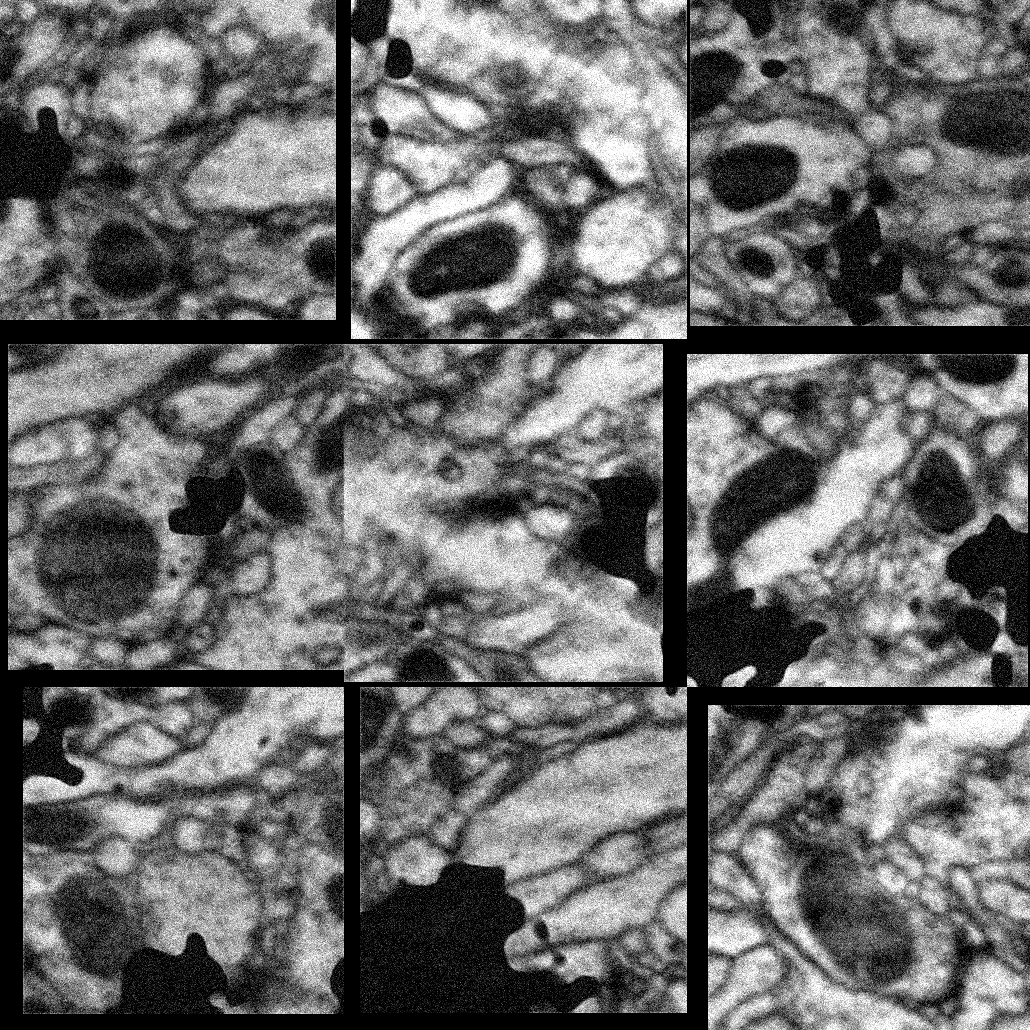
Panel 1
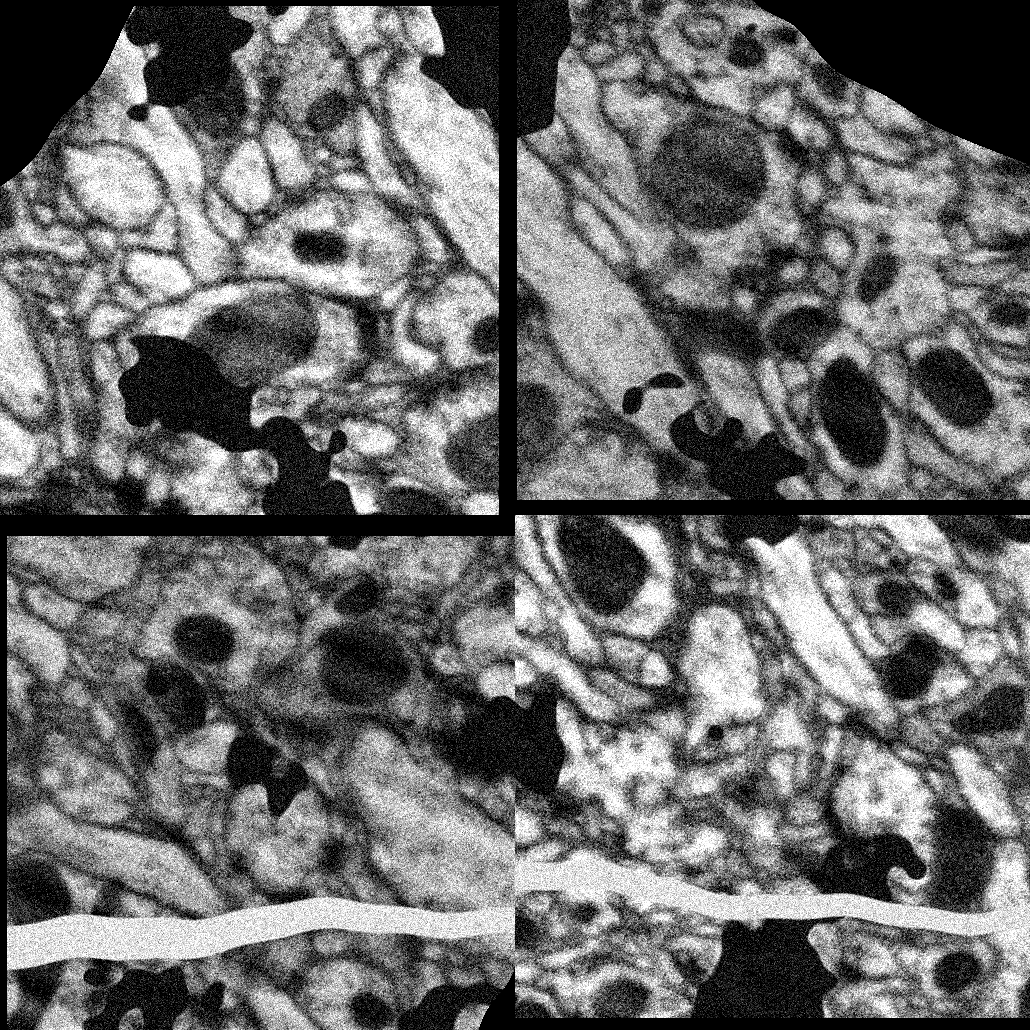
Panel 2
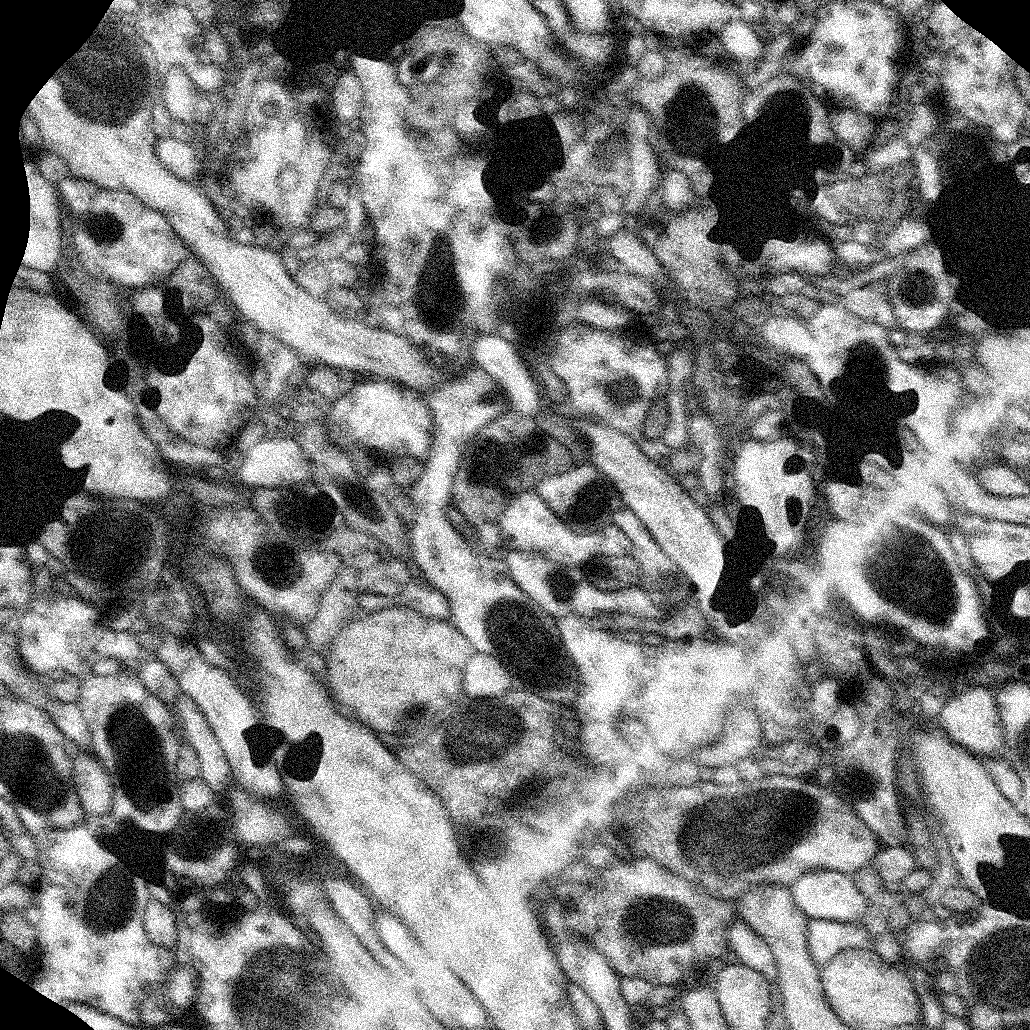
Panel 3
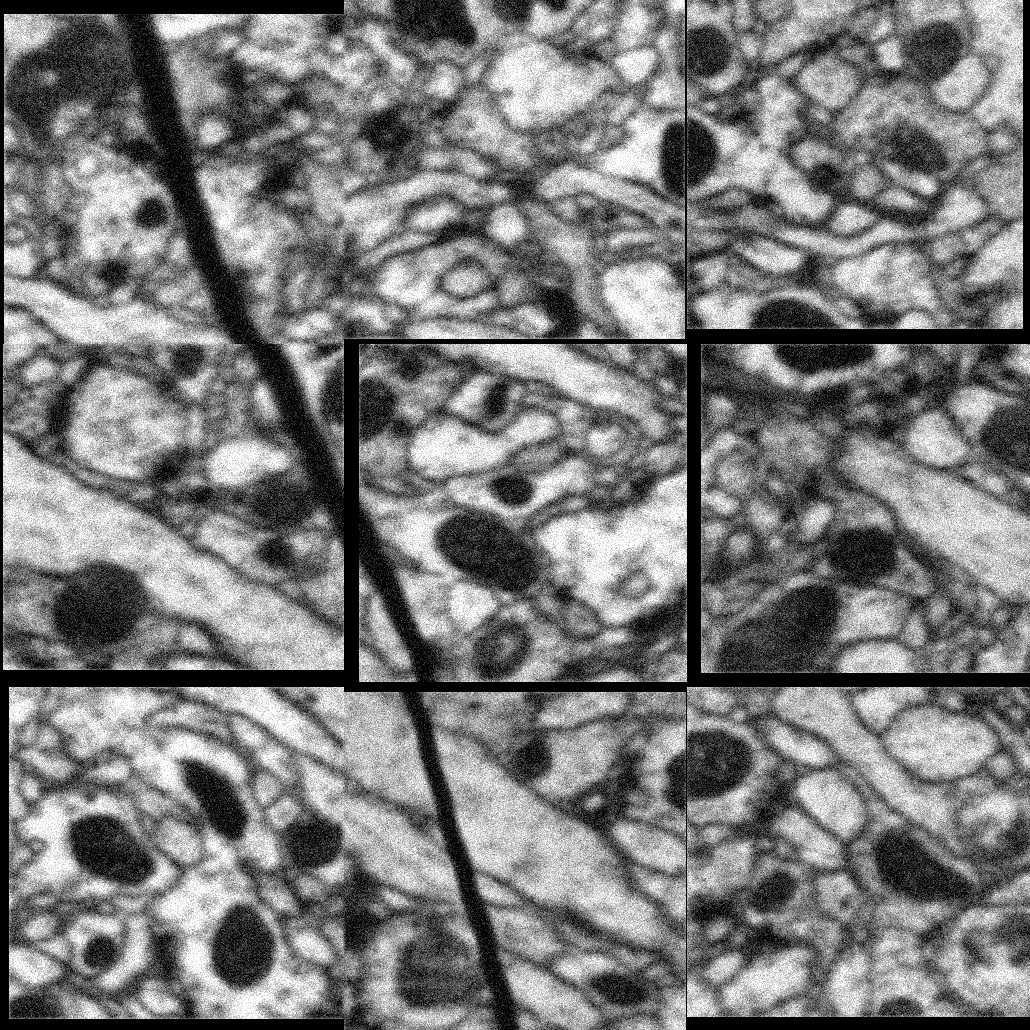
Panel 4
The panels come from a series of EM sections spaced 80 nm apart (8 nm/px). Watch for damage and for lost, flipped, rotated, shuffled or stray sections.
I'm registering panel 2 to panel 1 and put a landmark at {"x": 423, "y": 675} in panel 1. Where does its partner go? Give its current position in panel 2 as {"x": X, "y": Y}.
{"x": 914, "y": 672}

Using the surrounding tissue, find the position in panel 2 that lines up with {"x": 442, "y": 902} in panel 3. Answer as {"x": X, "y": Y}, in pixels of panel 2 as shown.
{"x": 546, "y": 260}

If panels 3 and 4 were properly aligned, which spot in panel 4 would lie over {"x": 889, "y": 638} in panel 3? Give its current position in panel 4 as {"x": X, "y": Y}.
{"x": 827, "y": 409}

